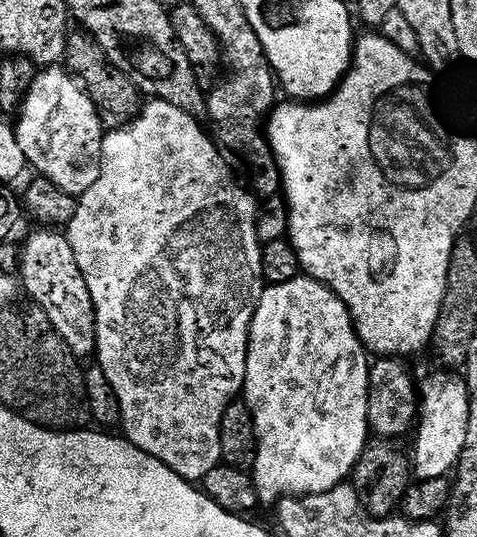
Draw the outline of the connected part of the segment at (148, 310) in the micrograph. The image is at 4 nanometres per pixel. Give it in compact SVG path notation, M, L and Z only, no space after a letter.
M154 99L148 105L142 106L140 115L126 127L108 132L102 138L101 172L95 185L91 185L87 193L79 196L75 217L71 217L67 228L67 238L75 253L75 261L83 273L83 281L87 281L87 289L95 305L95 359L103 373L107 373L107 381L111 381L115 397L119 397L120 426L125 427L124 438L143 449L143 453L163 461L163 465L179 473L179 477L190 481L204 481L211 469L222 466L219 425L223 421L223 409L227 409L227 405L242 394L247 373L251 321L267 286L263 277L263 244L257 239L258 200L238 182L224 154L201 127L202 124L198 120L165 100Z

